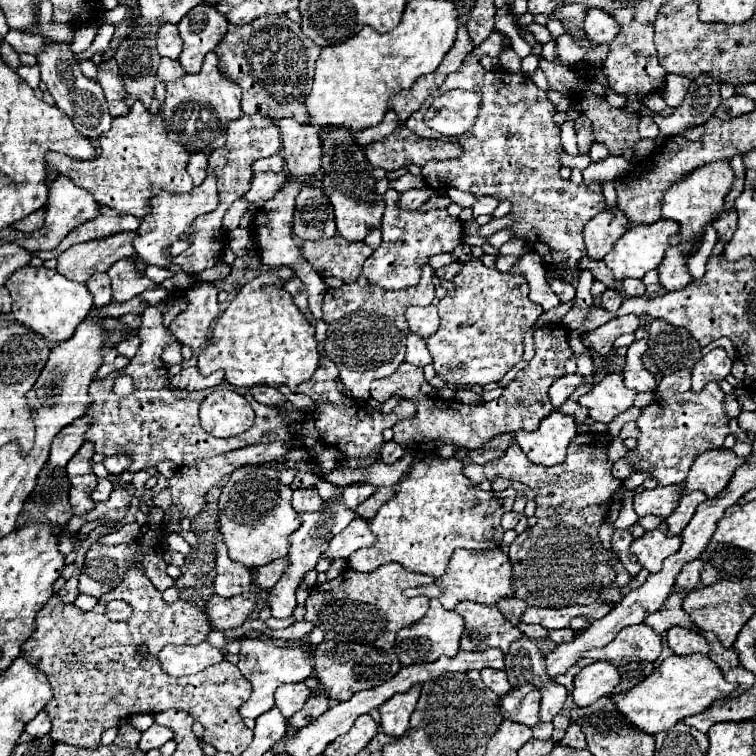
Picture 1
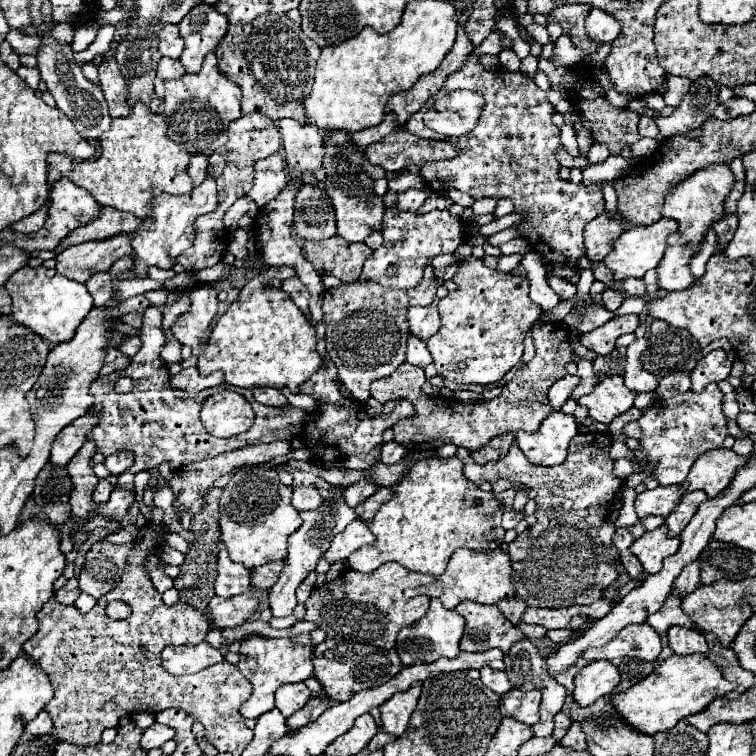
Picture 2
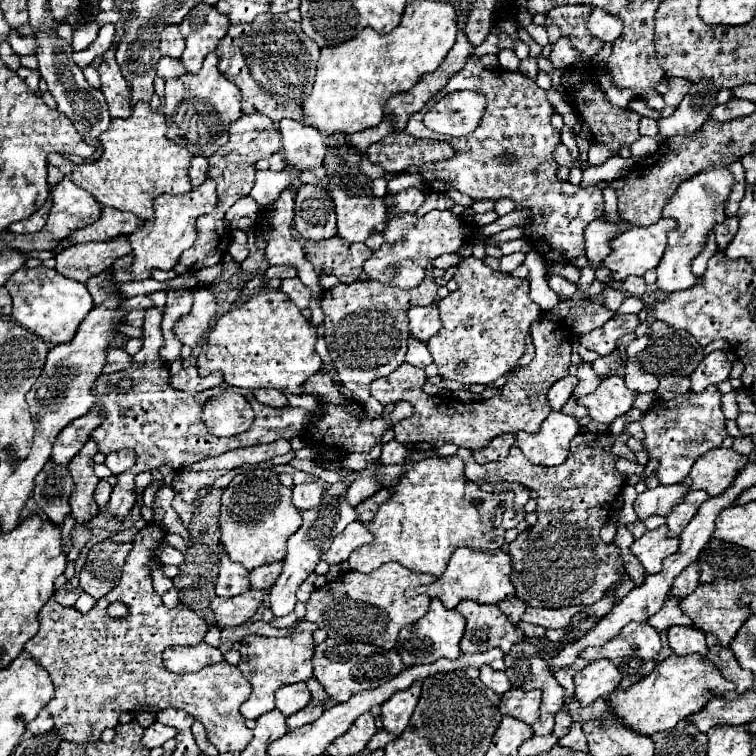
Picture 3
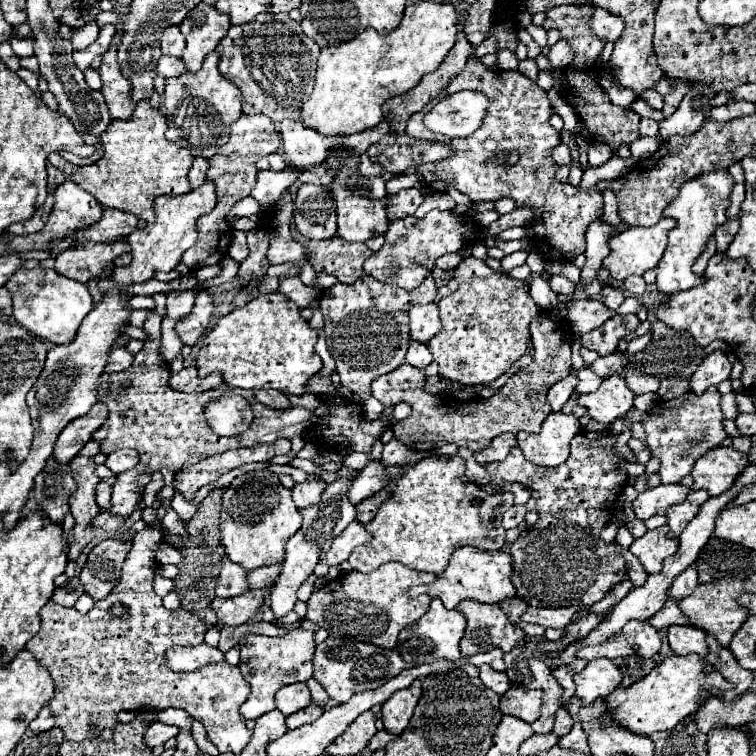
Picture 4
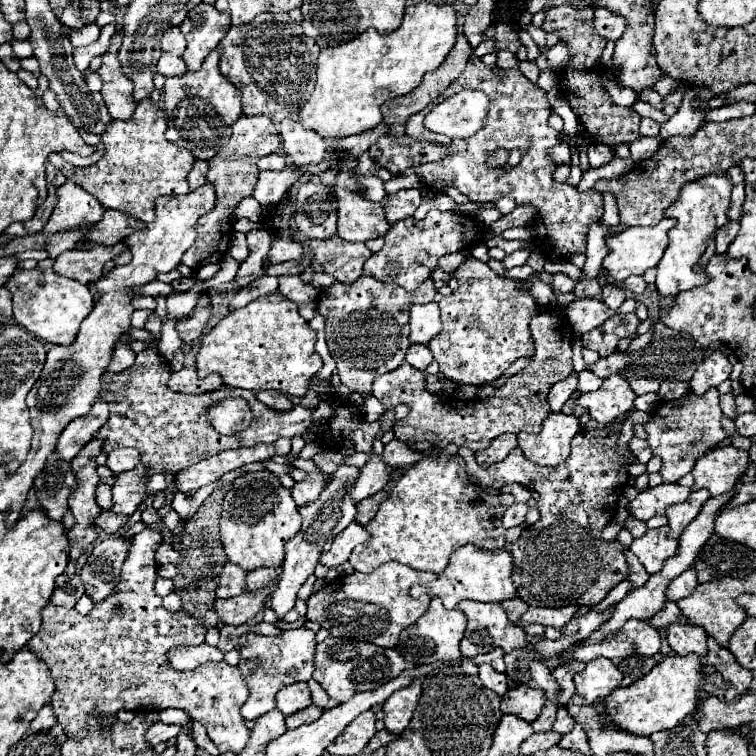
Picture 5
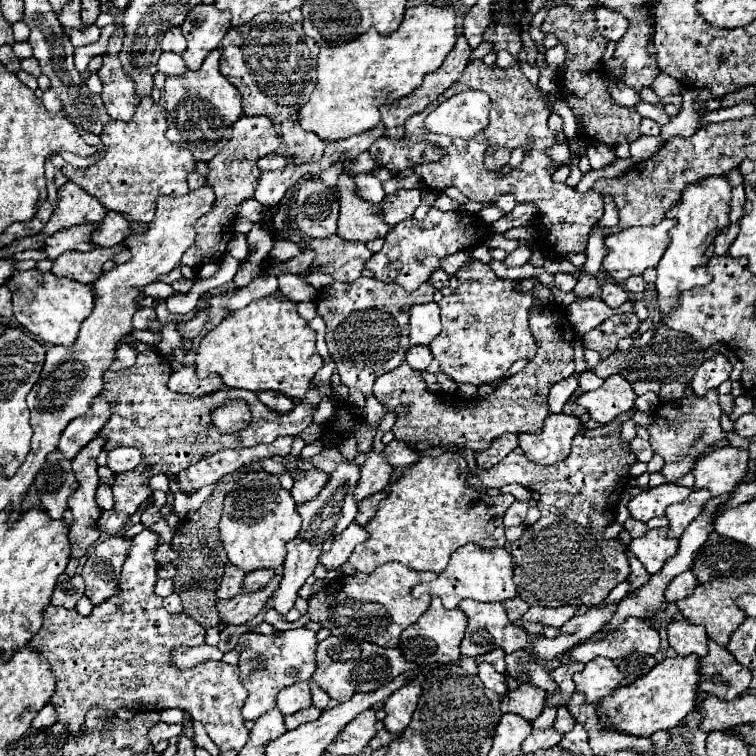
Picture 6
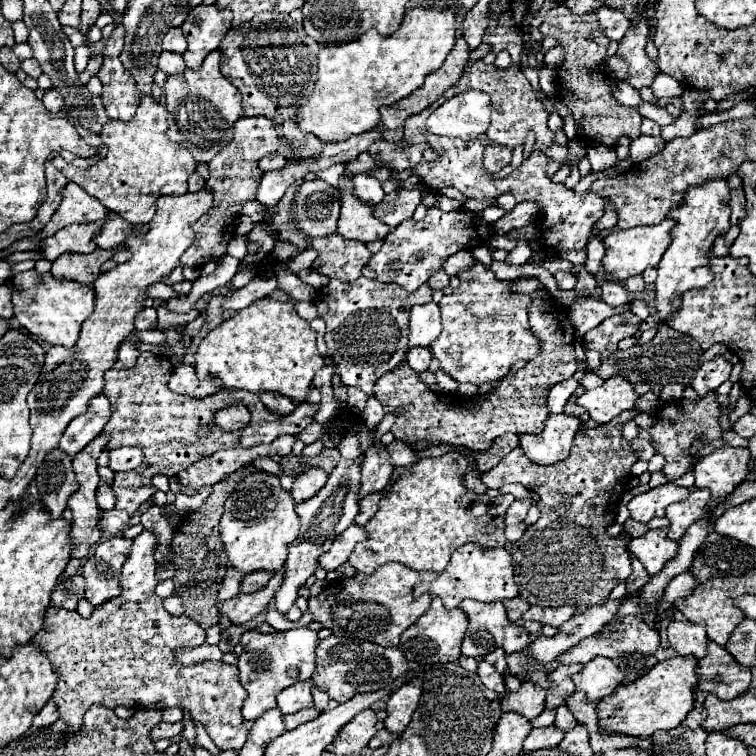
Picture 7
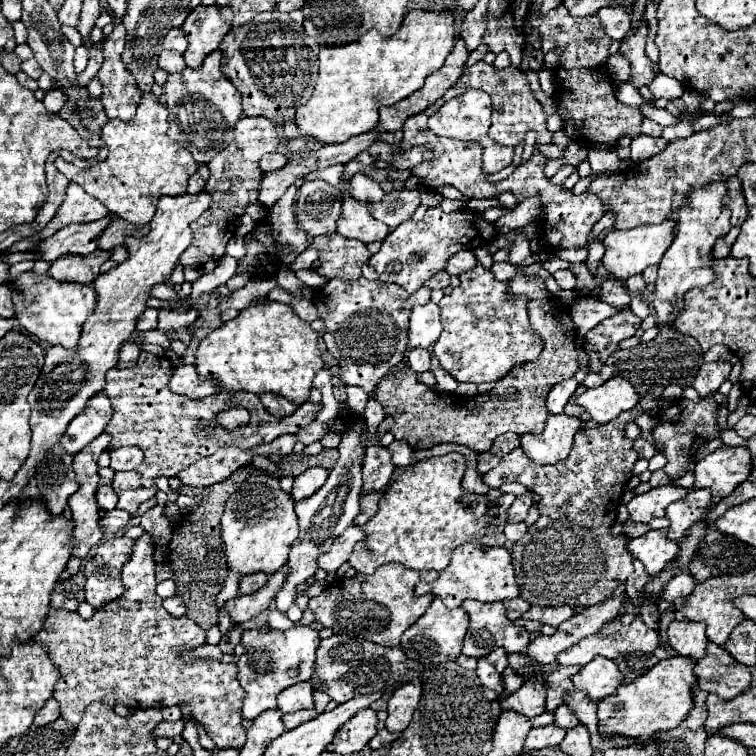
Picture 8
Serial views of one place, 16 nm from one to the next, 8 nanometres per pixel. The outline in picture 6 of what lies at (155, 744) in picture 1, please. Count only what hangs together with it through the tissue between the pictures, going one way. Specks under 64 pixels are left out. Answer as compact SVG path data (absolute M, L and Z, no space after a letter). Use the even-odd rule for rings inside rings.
M158 722L154 724L150 730L148 730L148 740L150 744L158 744L162 740L170 740L174 736L178 736L182 732L182 728L178 724L164 724L164 722Z

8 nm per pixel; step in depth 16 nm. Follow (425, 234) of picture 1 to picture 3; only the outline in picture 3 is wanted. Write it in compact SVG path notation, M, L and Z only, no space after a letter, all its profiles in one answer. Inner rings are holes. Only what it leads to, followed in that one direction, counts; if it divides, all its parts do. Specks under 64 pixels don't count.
M432 210L424 216L416 214L404 214L404 216L392 216L386 214L386 230L384 230L384 244L364 262L364 274L370 280L376 280L380 284L390 284L396 288L416 288L420 280L424 278L424 272L428 266L432 266L432 260L446 252L456 252L462 244L466 244L472 238L472 222L468 220L468 234L462 234L466 230L466 220L460 216L452 216L448 210Z

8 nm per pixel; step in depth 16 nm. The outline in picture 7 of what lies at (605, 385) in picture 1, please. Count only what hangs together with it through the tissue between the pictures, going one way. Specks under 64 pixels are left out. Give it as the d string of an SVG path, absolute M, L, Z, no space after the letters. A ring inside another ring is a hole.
M612 376L600 388L588 390L582 396L578 396L576 404L586 408L592 420L596 420L598 424L608 424L622 412L632 410L636 398L638 394L634 392L632 384L626 378Z

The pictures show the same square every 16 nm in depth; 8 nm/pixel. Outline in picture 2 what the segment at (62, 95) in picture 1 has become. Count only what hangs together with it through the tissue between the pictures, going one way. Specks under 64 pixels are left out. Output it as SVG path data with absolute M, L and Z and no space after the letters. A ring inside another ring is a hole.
M42 36L42 48L38 52L38 66L40 66L40 74L42 80L48 86L48 92L54 96L56 106L74 122L76 130L84 136L84 138L98 138L102 132L106 132L110 128L110 114L108 114L108 104L106 98L102 94L102 88L94 82L90 82L80 66L74 62L72 58L72 50L70 44L66 42L58 42L50 36Z

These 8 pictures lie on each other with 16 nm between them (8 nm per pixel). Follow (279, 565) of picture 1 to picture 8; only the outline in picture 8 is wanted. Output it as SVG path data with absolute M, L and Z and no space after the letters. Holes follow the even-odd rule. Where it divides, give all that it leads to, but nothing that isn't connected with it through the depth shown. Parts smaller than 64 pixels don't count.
M254 572L254 574L242 576L242 580L240 580L240 594L252 594L252 592L256 592L258 588L262 588L268 582L270 576L272 574L266 574L266 572Z

